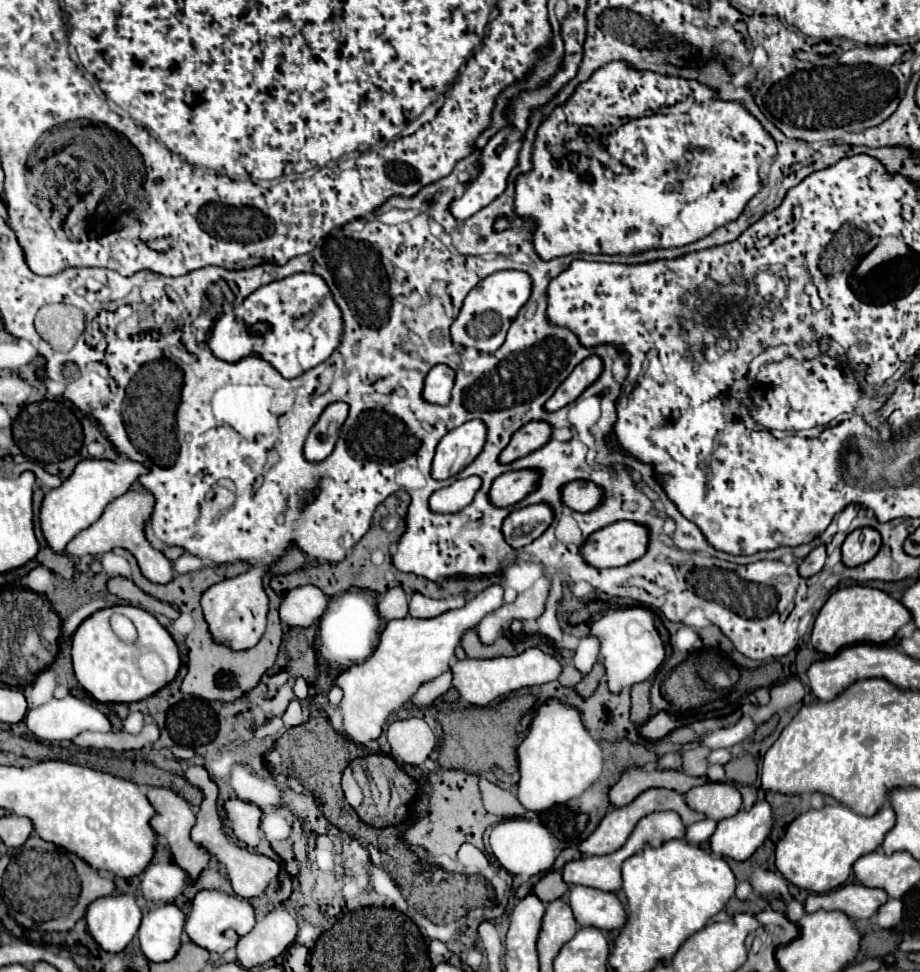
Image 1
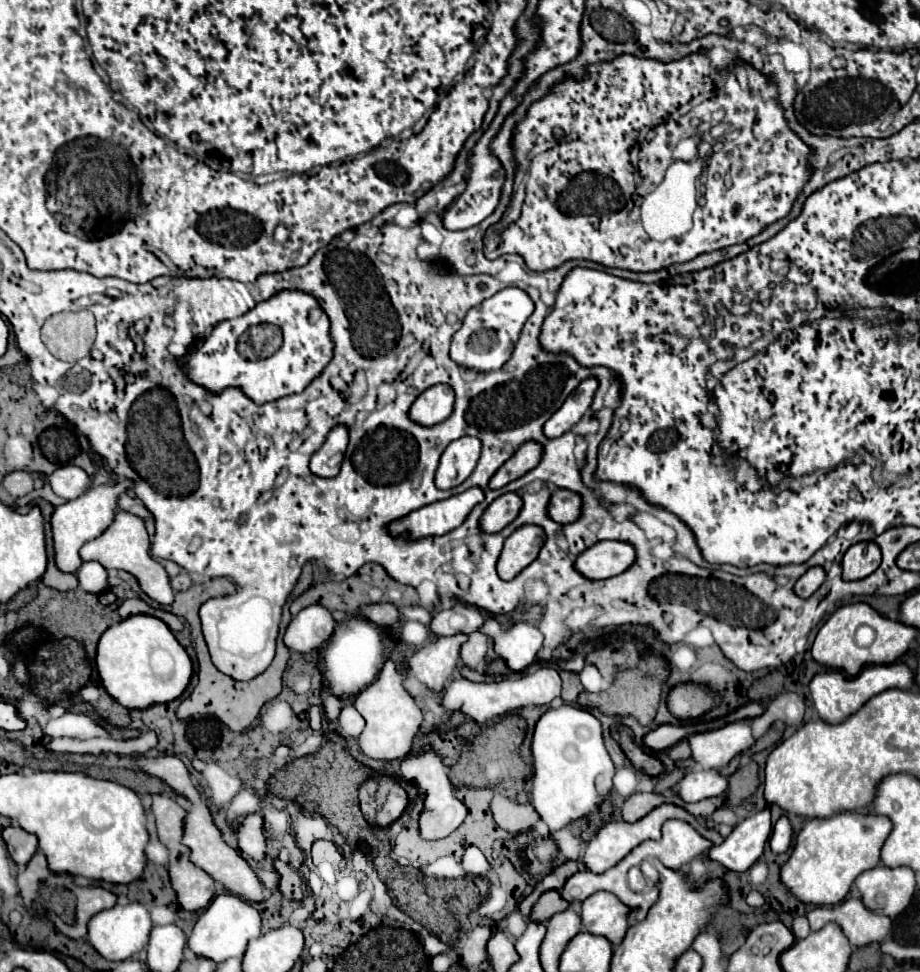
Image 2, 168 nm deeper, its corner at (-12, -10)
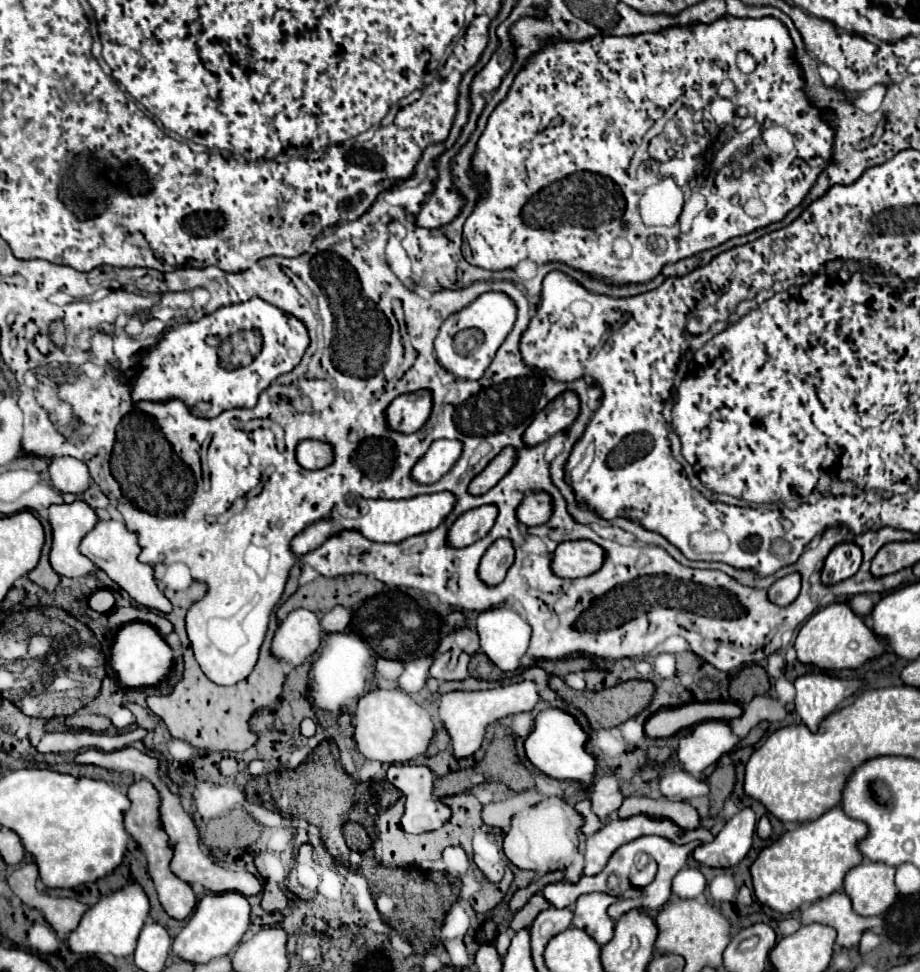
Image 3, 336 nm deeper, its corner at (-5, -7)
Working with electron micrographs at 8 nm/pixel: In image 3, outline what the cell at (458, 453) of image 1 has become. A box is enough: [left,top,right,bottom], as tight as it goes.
[410,439,462,485]

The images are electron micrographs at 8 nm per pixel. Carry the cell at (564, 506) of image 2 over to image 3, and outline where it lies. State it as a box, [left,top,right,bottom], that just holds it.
[516,491,552,527]

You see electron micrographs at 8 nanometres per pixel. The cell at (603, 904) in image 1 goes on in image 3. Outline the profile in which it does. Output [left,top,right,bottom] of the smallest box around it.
[572,893,616,945]

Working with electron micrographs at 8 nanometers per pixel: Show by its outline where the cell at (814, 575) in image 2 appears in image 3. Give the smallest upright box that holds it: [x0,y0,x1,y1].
[768,573,800,607]

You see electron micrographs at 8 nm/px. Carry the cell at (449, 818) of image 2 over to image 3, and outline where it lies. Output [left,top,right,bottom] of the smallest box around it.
[388,763,450,833]

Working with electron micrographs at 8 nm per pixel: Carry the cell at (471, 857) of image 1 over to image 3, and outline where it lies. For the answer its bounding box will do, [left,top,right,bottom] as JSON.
[429,846,471,877]

